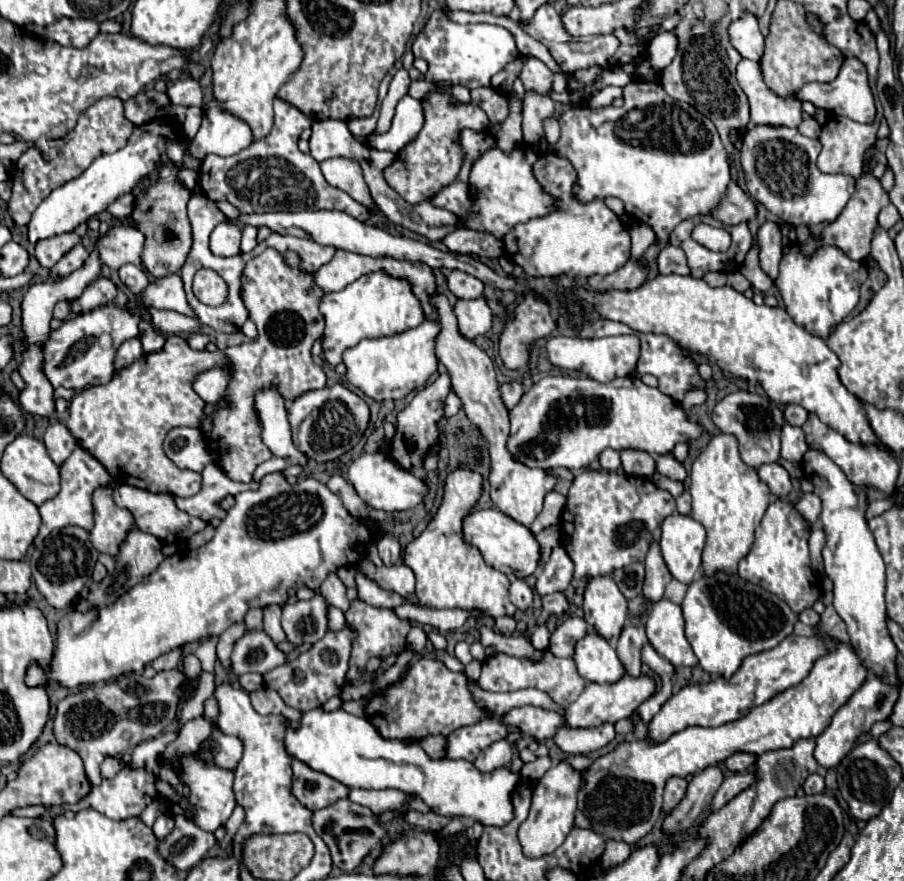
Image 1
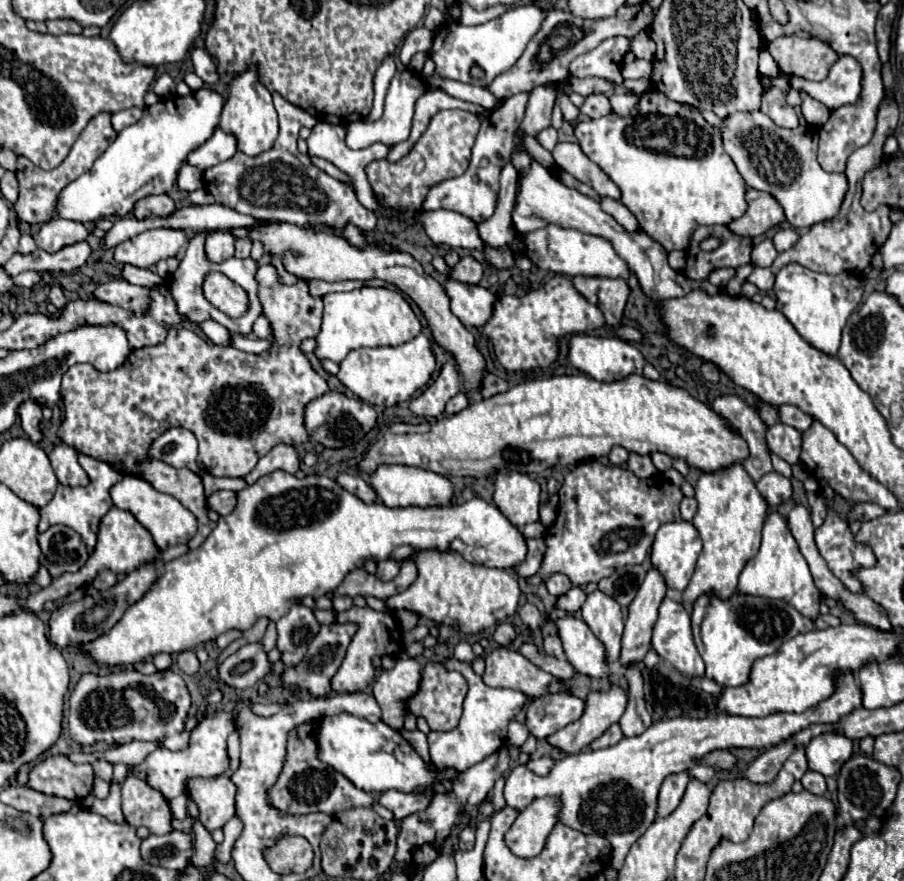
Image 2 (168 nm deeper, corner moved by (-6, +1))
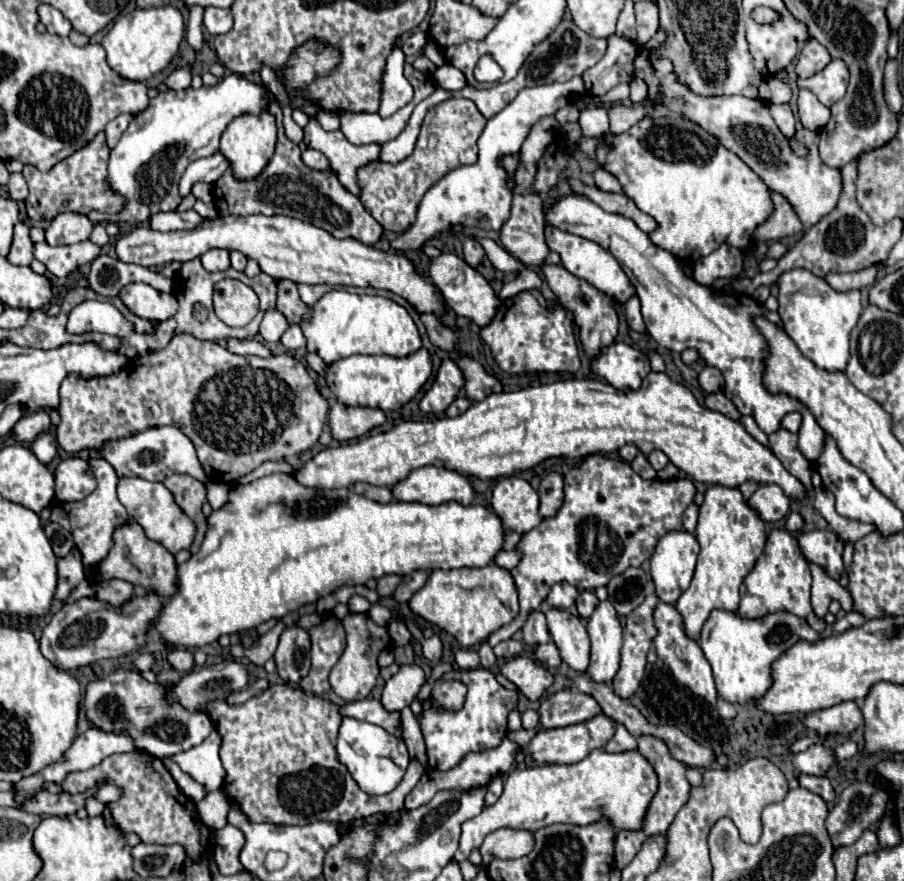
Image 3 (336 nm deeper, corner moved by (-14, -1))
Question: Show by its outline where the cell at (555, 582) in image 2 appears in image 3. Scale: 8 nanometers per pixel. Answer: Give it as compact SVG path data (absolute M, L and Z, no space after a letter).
M556 583L556 585L550 589L546 601L548 601L552 607L568 609L568 607L574 605L576 597L578 597L578 589L576 589L576 587L572 587L572 585L568 585L568 583Z

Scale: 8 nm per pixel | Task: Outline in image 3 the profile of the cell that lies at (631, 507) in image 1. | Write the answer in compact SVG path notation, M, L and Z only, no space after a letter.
M588 455L578 467L574 467L566 477L564 477L564 505L556 513L556 517L542 519L542 523L528 531L518 549L522 553L522 561L518 563L516 569L512 569L512 577L518 587L520 595L520 613L518 617L502 627L500 631L493 633L488 643L493 648L500 641L510 639L518 629L522 629L526 617L530 611L538 609L540 603L546 599L548 589L554 583L568 581L576 589L588 589L594 591L600 585L608 585L608 581L628 567L640 567L650 555L652 549L656 547L656 541L666 533L674 529L682 529L682 515L684 509L694 501L694 485L690 479L672 479L672 481L662 481L662 479L652 479L644 481L638 477L628 463L622 459L610 459L606 455Z

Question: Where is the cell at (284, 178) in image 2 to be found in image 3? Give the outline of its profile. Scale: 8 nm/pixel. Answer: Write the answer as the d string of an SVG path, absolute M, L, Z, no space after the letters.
M270 97L268 109L276 117L278 125L276 153L264 167L264 171L248 181L236 179L232 175L232 169L226 169L226 173L214 183L214 201L220 215L288 215L304 223L312 223L320 229L326 229L338 239L352 237L364 245L374 245L382 235L382 225L366 211L366 207L356 195L348 193L348 189L340 185L338 177L332 171L314 171L308 169L304 161L300 161L300 147L284 135L284 115L280 103L274 97Z

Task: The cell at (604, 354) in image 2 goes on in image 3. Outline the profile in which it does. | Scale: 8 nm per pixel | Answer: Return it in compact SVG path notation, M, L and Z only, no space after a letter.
M612 343L592 359L592 371L616 389L634 391L650 373L650 361L642 351L626 343Z

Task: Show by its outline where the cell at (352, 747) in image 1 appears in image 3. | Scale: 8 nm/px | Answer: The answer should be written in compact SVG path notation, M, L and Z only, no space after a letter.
M352 717L342 719L336 751L338 751L338 761L348 767L348 771L354 777L354 781L358 783L358 787L368 795L386 795L386 793L394 791L396 785L402 781L404 769L410 761L406 745L402 745L402 739L394 739L394 737L388 739L386 729L366 723L366 721L352 719Z

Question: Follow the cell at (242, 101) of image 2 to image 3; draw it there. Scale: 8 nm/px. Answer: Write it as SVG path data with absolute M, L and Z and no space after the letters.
M264 109L264 113L258 113L258 115L236 117L222 135L220 151L230 161L232 169L234 169L234 177L254 179L266 167L266 163L270 161L270 157L274 153L274 147L276 147L276 139L278 139L276 119L272 117L272 113L268 109Z

